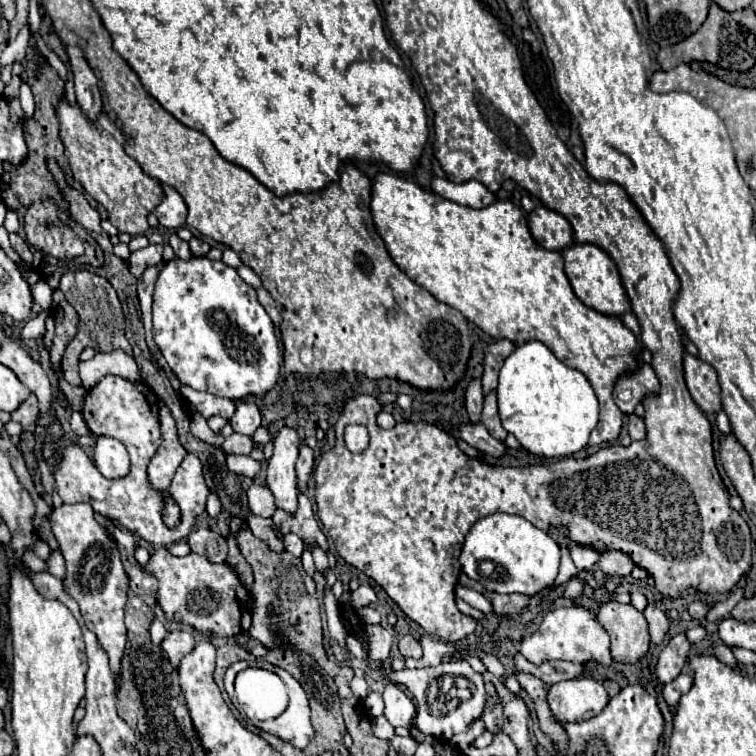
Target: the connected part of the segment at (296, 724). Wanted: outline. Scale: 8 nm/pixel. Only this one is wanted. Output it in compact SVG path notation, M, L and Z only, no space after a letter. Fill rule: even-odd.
M265 660L255 661L254 666L276 673L288 687L290 703L284 713L280 713L276 719L270 721L254 721L256 727L278 735L284 741L290 741L296 747L306 747L314 735L314 729L310 725L310 707L308 697L302 689L302 685L279 667L274 667Z

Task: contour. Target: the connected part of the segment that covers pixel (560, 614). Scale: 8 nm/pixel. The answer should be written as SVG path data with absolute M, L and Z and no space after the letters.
M572 605L572 607L560 607L554 609L550 613L546 613L540 629L536 631L536 635L522 639L520 645L522 655L534 663L546 663L546 661L556 661L556 659L564 659L564 661L572 661L572 663L600 663L610 667L614 663L612 653L610 653L610 637L604 631L604 627L600 627L596 615L584 607L584 605Z

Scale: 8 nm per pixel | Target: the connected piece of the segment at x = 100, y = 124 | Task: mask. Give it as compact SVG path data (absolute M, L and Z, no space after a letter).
M60 101L60 107L56 107L56 117L64 153L70 161L74 179L92 199L106 207L106 211L110 213L110 223L118 231L130 235L146 233L146 217L154 211L160 199L164 199L164 189L156 179L146 175L140 165L124 151L126 135L120 131L120 127L104 111L98 115L98 119L90 121L80 105L70 105L68 101Z

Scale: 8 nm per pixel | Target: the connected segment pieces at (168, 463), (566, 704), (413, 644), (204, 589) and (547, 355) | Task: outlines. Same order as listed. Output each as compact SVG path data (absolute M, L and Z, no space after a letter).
M160 401L158 407L160 407L160 431L164 443L158 447L156 455L148 465L148 479L152 487L166 489L176 473L176 467L180 467L180 459L184 459L186 449L178 441L176 419L172 417L170 409L166 407L164 401Z
M586 677L562 681L550 687L548 705L554 717L562 723L584 721L598 715L608 703L608 691L602 683Z
M404 635L404 637L399 638L398 649L404 657L414 657L414 659L422 657L422 647L412 635Z
M158 547L150 557L148 569L158 579L158 603L170 621L182 621L218 637L232 637L250 629L252 613L248 603L252 597L230 563L210 563L196 553L174 557L166 547Z
M540 341L518 345L504 361L498 383L498 411L502 425L520 445L540 457L570 457L588 443L588 435L598 423L598 399L588 379L566 367Z

